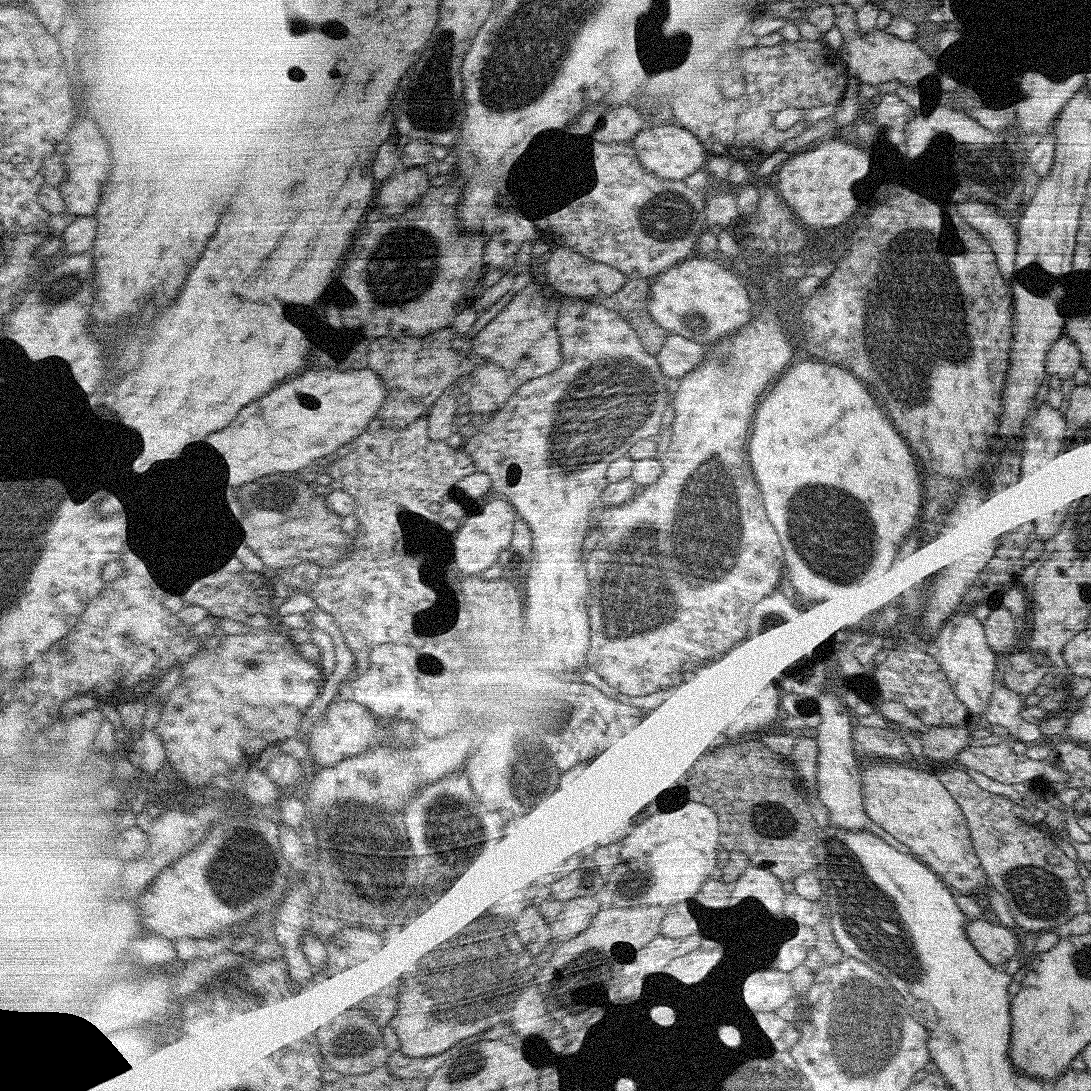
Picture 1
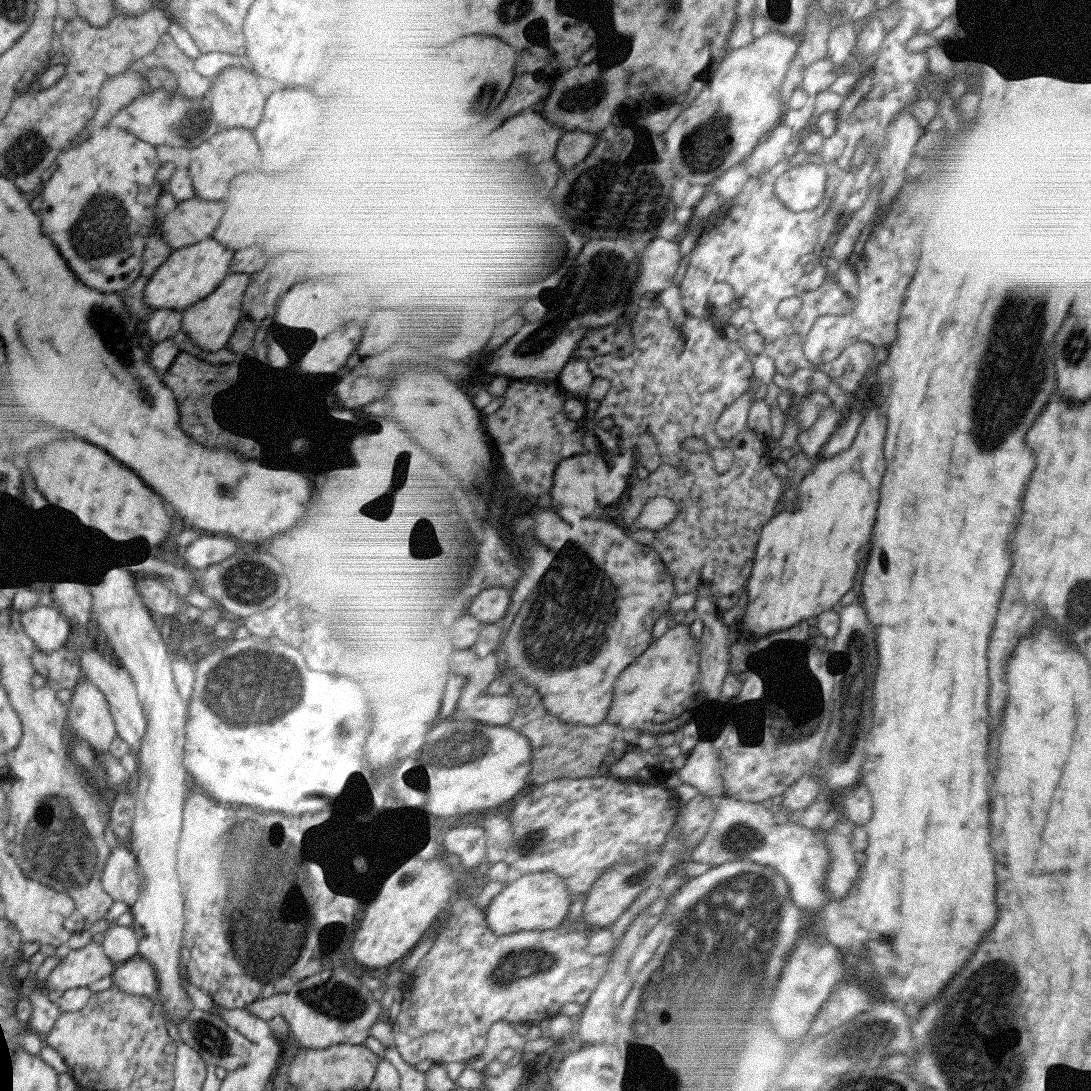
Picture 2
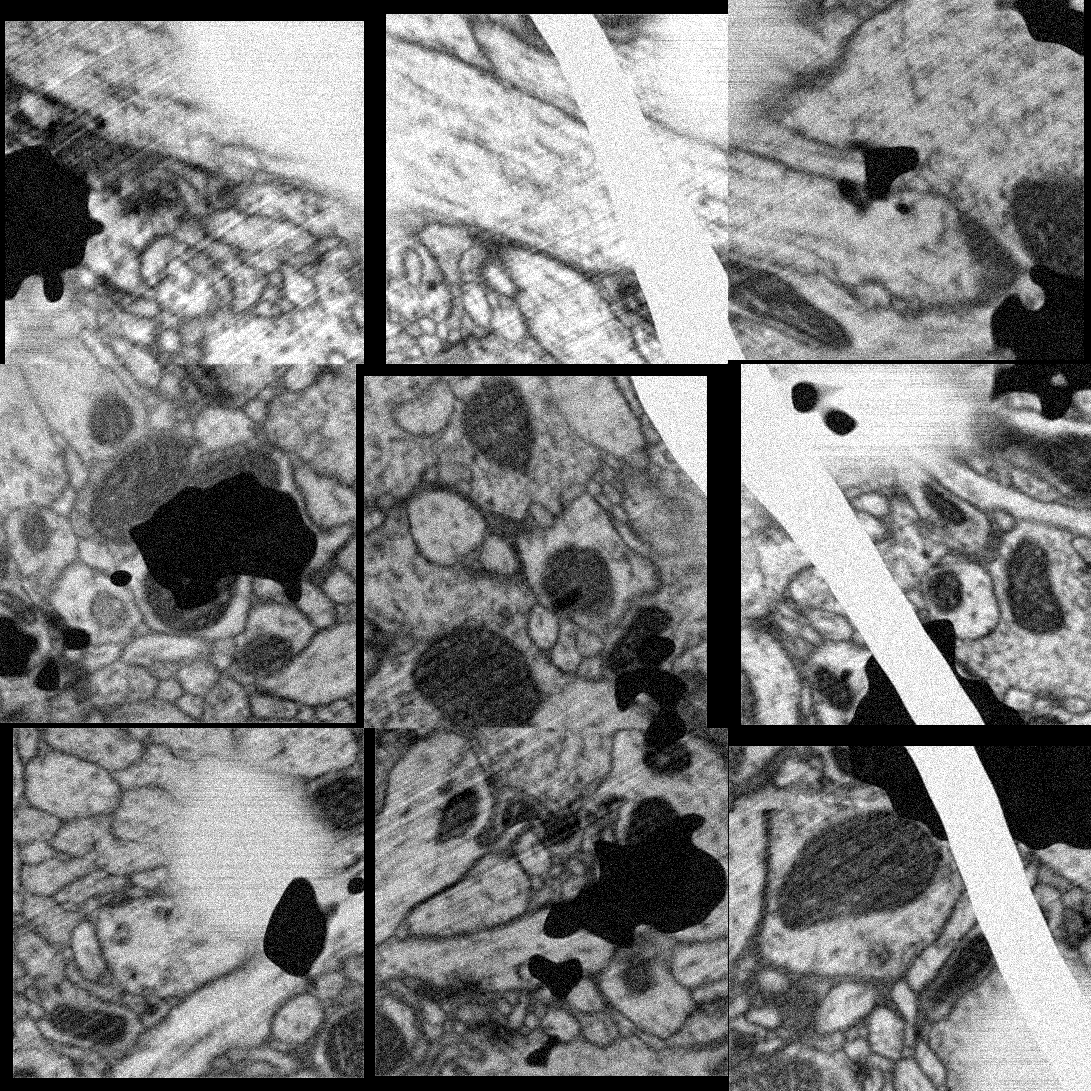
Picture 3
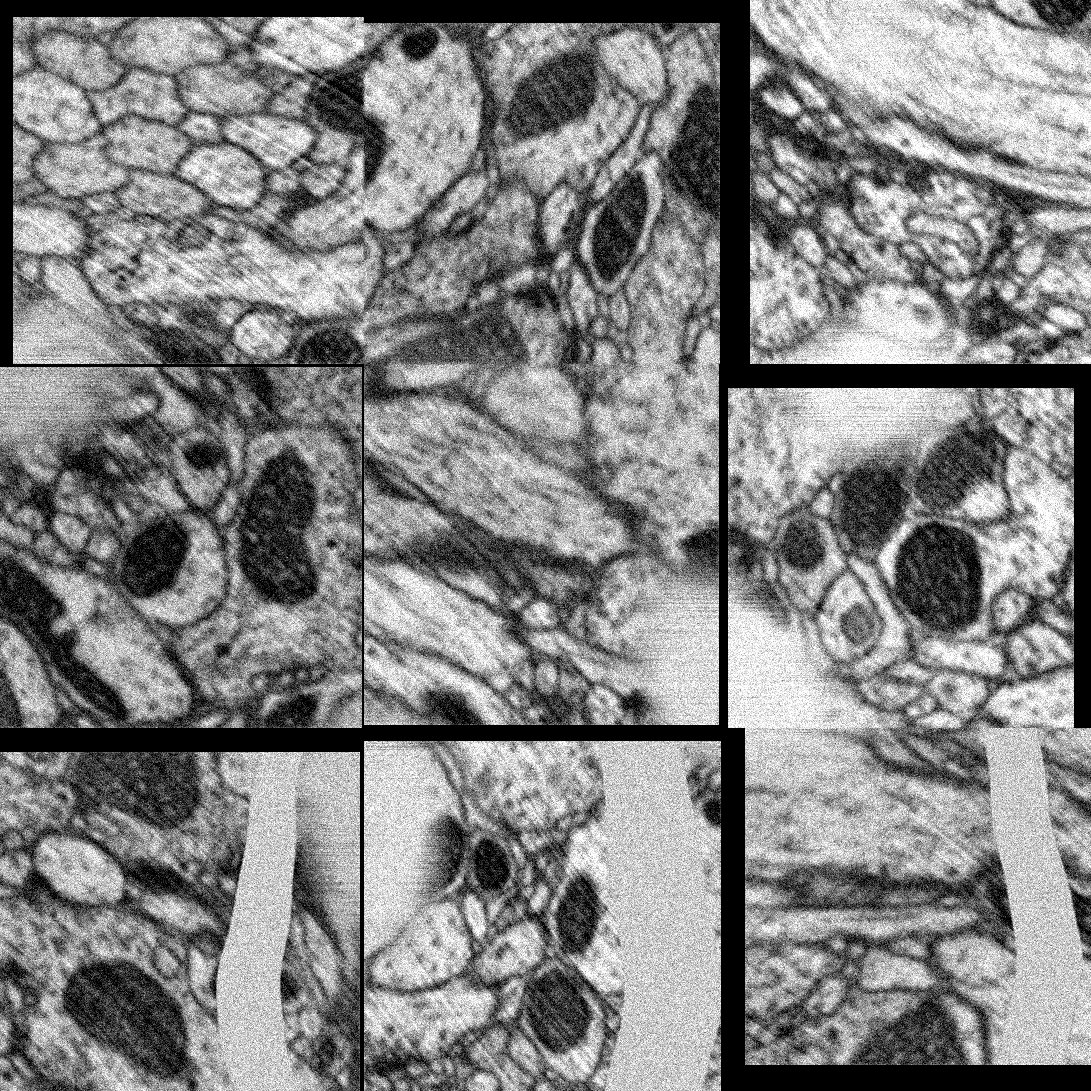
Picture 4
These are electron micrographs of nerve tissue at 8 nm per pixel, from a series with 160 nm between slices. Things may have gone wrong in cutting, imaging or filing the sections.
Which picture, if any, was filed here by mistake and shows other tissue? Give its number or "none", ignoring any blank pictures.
none

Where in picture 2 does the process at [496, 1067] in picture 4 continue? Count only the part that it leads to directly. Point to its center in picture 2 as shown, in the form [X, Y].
[61, 669]

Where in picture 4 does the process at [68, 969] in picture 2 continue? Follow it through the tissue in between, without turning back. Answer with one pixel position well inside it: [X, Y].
[605, 360]

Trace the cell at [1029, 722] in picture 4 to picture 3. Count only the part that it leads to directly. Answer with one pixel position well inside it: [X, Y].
[339, 665]

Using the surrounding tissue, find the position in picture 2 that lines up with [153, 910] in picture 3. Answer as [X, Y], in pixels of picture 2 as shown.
[137, 195]

